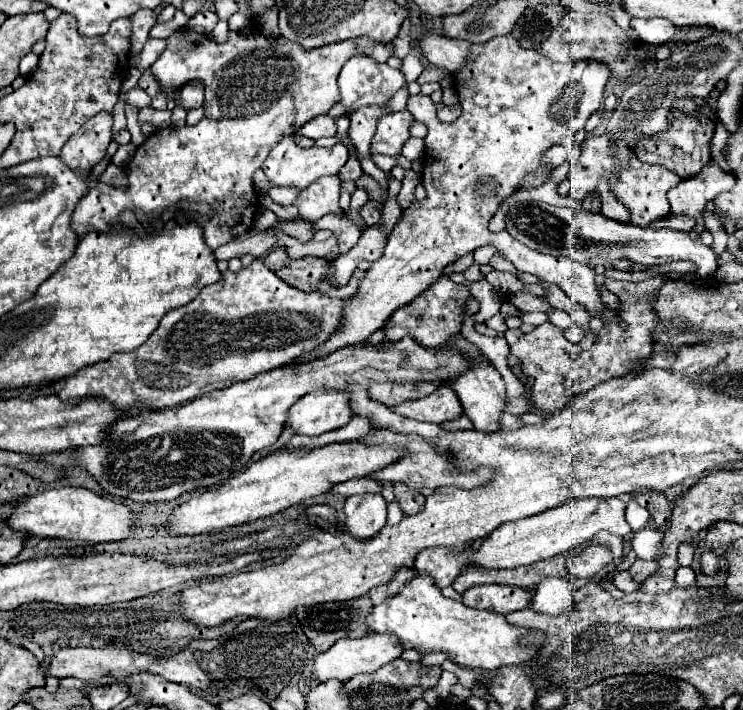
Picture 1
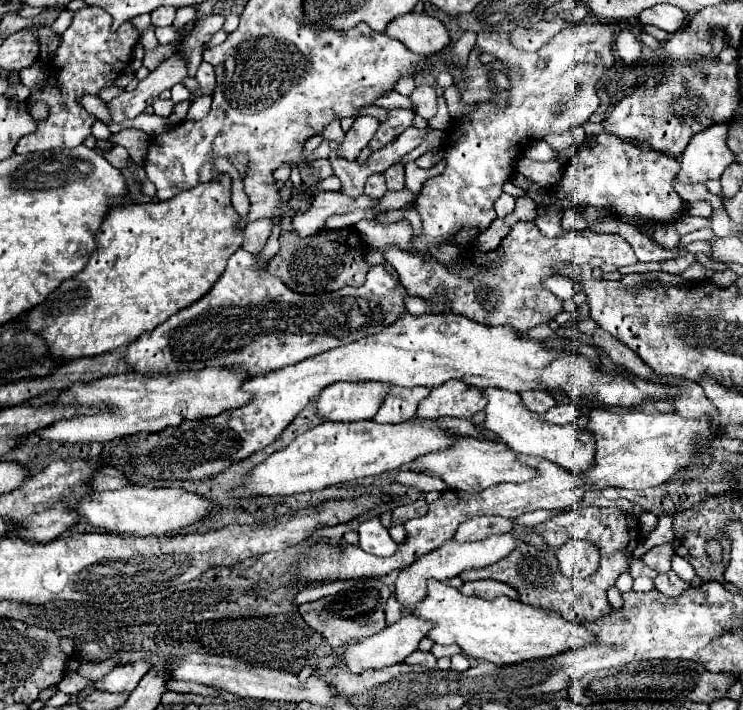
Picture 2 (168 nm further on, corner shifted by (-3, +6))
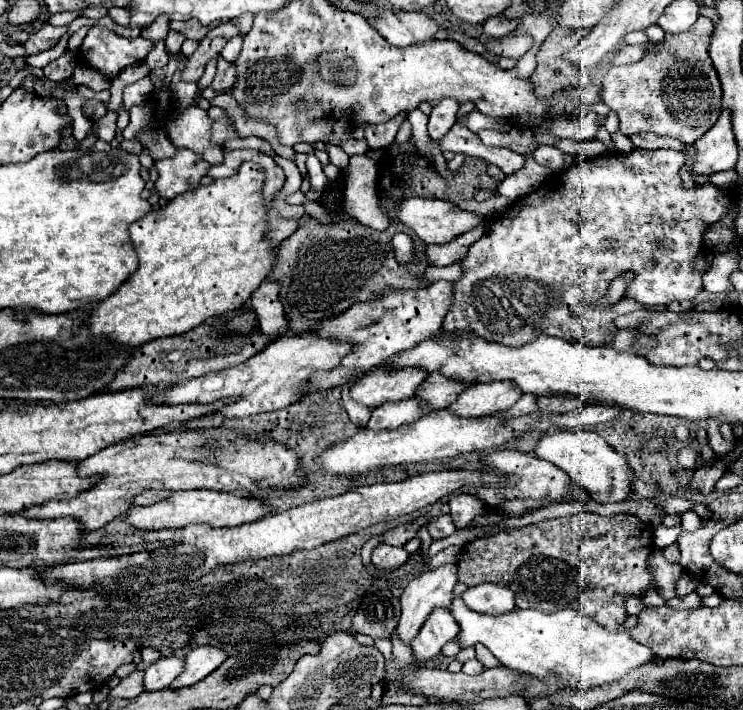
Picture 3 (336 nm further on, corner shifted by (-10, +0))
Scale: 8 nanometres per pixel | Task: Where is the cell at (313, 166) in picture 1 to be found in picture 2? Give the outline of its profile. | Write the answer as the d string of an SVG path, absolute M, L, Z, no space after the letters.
M371 116L357 118L355 124L351 126L351 130L345 134L341 146L337 148L339 158L355 160L359 156L359 152L369 144L369 140L377 132L377 128L379 128L379 120L377 118L371 118Z

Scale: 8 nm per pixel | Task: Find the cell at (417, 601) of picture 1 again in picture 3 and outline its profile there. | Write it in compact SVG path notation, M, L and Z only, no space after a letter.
M454 598L450 610L460 624L460 634L456 638L464 648L484 644L506 668L530 674L538 680L558 676L566 682L566 690L588 690L620 680L654 658L652 650L636 642L626 630L608 632L590 616L572 608L554 614L544 614L540 610L514 610L502 616L486 616L470 612L462 598Z

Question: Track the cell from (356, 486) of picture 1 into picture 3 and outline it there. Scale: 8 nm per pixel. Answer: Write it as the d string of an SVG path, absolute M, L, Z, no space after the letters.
M456 496L448 502L450 512L454 518L460 518L460 528L468 528L472 524L474 518L478 518L478 514L482 516L486 512L486 504L482 500L478 500L476 496Z

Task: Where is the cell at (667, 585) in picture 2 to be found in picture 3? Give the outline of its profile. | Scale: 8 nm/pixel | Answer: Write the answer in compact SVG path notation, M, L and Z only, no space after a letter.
M692 592L688 596L676 596L676 598L668 600L666 604L670 608L676 608L676 610L694 610L694 608L702 606L702 600L700 600L700 596L696 592Z

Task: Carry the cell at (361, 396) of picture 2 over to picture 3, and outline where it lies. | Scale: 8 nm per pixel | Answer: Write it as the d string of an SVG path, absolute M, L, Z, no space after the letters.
M378 366L352 386L352 398L366 404L368 408L378 408L384 402L398 402L410 398L426 378L428 372L424 372L422 368L386 370L384 366Z

